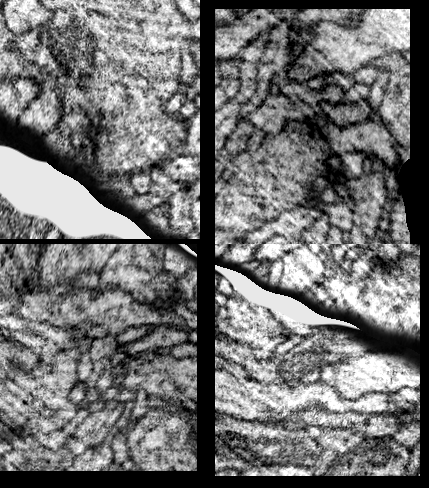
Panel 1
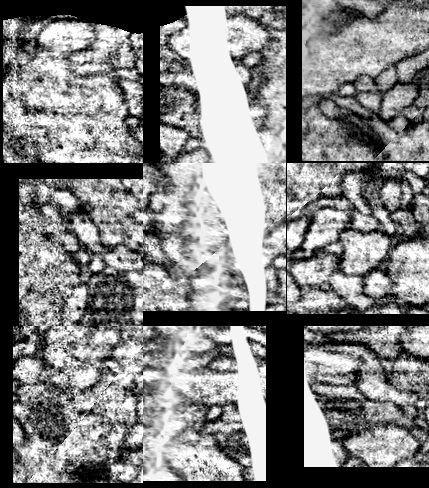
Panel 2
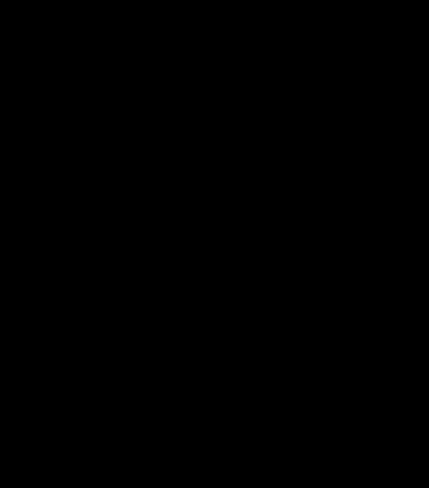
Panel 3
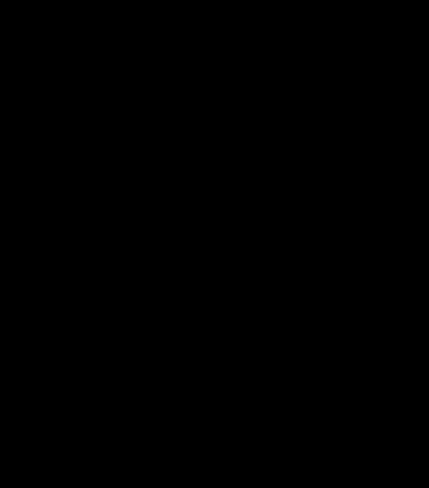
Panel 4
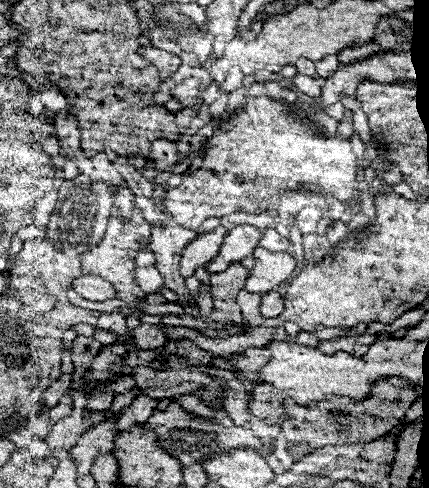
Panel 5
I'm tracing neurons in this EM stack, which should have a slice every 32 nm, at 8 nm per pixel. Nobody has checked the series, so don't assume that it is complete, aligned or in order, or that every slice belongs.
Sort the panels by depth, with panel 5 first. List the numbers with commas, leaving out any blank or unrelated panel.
5, 2, 1

